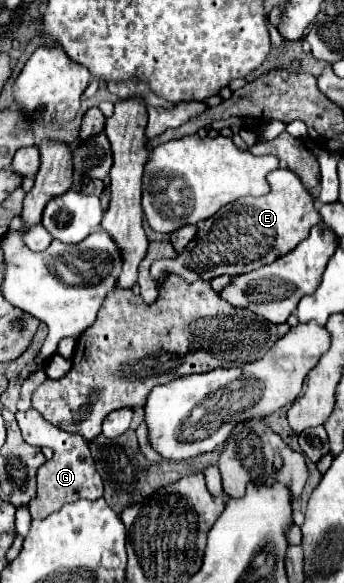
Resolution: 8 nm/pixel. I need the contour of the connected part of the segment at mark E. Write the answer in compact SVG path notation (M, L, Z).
M275 169L267 175L271 193L263 197L245 197L219 209L203 223L197 237L175 259L159 259L151 265L151 275L161 279L161 273L177 273L187 283L197 279L209 281L217 275L241 275L259 269L283 255L297 243L307 239L311 227L325 227L313 195L303 187L301 179L289 169Z

